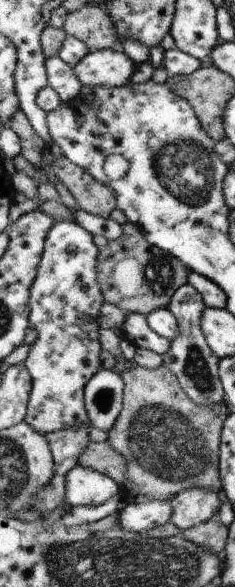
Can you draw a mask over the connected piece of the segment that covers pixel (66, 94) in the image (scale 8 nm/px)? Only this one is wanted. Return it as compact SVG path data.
M60 56L48 59L50 86L59 91L63 102L77 99L82 83L77 79L73 67L69 66Z

